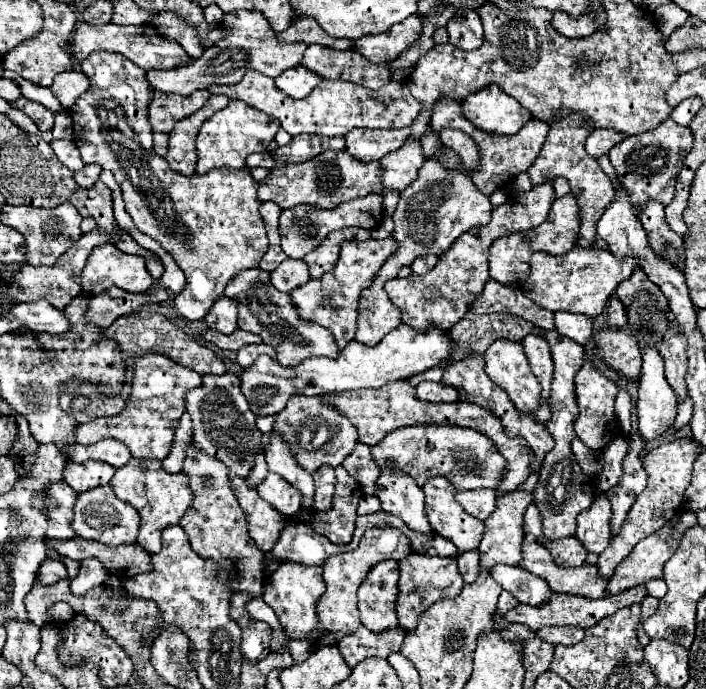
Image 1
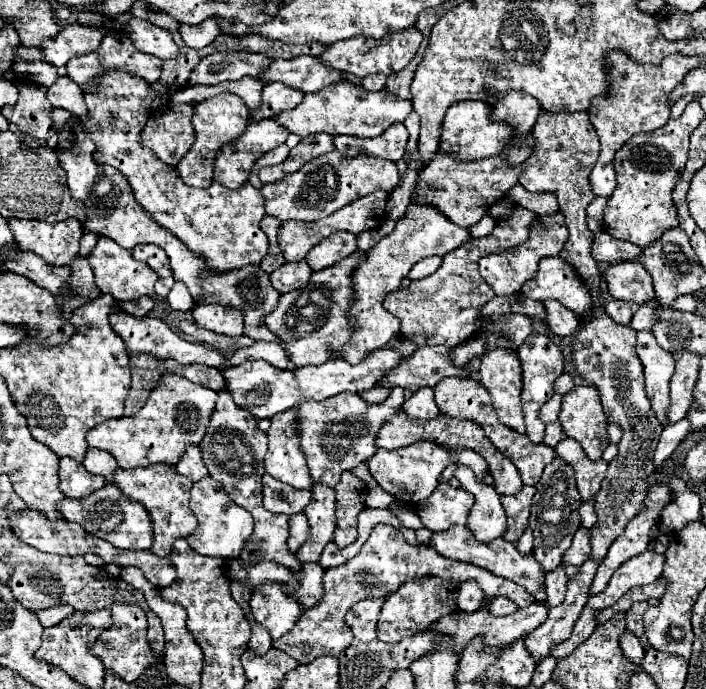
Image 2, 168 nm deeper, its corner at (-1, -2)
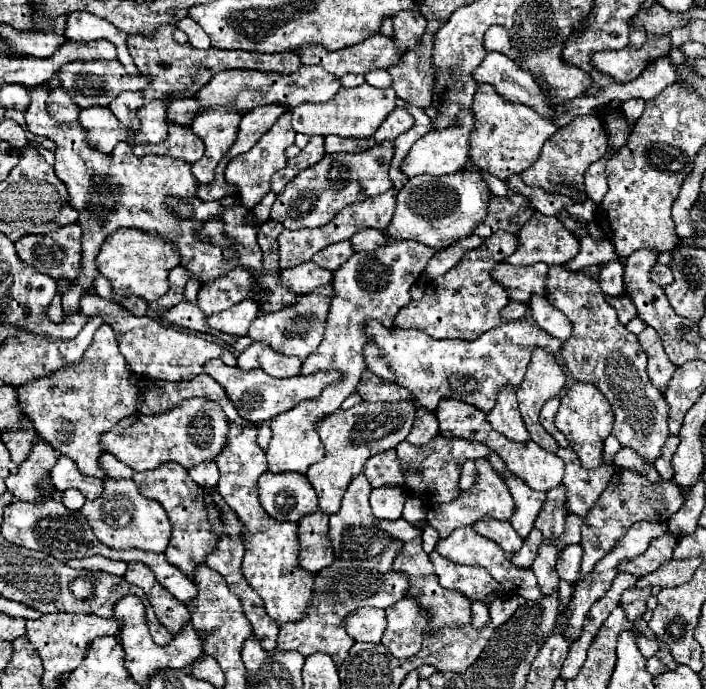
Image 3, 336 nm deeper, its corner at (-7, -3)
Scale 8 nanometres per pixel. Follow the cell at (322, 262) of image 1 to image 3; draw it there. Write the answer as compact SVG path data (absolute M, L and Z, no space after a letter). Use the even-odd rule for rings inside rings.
M349 241L331 245L329 249L323 249L321 253L317 253L317 257L313 257L313 263L329 269L329 271L337 271L349 257L353 255L353 247Z

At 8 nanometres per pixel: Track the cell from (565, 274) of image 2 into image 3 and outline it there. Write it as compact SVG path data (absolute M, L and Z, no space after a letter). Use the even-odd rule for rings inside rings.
M499 263L493 269L493 279L503 285L511 301L527 303L529 297L545 295L545 281L547 281L547 265L537 263L529 267L513 267Z

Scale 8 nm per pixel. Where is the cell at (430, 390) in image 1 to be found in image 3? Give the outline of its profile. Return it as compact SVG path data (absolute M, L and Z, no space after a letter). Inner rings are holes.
M417 409L417 417L415 417L415 425L411 429L411 433L407 435L407 441L411 445L425 445L429 443L433 437L439 435L439 423L437 423L437 417L435 413L429 413L425 409Z

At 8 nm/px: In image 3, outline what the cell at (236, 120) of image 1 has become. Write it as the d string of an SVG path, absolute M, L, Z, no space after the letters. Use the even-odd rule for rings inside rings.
M289 111L283 113L275 125L253 145L251 151L247 151L245 155L241 157L235 157L233 161L229 161L227 169L225 169L225 179L239 187L239 197L241 197L241 203L243 207L247 209L253 209L269 191L271 191L271 177L273 173L277 173L279 169L283 169L287 165L287 157L285 157L285 149L289 145L293 145L295 141L295 131L291 127L291 121L289 121Z

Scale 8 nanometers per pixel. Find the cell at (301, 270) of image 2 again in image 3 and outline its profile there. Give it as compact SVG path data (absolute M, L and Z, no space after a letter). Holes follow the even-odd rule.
M313 261L305 263L305 265L297 265L293 269L283 269L281 271L281 283L289 285L295 293L311 293L313 289L333 283L333 271L323 269L319 265L315 265Z

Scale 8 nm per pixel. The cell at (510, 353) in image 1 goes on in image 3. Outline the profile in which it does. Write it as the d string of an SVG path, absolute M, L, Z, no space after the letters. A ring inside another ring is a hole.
M503 387L501 389L499 399L497 399L497 405L487 415L487 421L491 423L491 427L497 433L505 435L511 441L519 441L519 443L529 441L529 433L525 429L525 423L521 419L519 407L517 407L515 391L511 387Z

